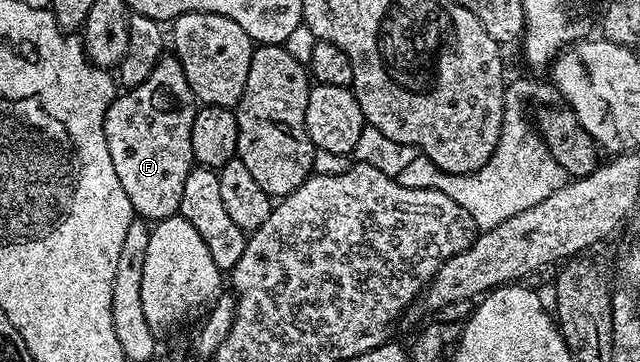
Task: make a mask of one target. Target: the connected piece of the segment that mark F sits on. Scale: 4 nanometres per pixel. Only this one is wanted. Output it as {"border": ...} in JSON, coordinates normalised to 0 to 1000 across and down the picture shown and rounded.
{"border":[[[277,157],[248,163],[222,232],[191,260],[173,279],[163,323],[163,378],[175,434],[175,467],[181,467],[181,489],[188,489],[188,511],[194,511],[194,533],[200,533],[200,555],[209,572],[211,597],[228,610],[245,610],[277,594],[281,544],[288,533],[288,500],[294,500],[297,464],[305,459],[300,334],[306,334],[313,293],[309,271],[300,257],[294,213],[288,213],[288,191]]]}

